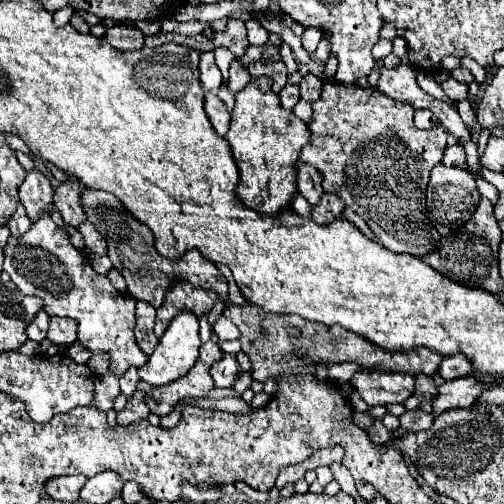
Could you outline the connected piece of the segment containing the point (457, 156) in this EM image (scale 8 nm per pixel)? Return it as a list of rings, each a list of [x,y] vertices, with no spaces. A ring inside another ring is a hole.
[[[451,145],[445,149],[443,153],[443,165],[447,167],[461,167],[461,169],[467,169],[467,163],[465,163],[465,149],[461,145]]]

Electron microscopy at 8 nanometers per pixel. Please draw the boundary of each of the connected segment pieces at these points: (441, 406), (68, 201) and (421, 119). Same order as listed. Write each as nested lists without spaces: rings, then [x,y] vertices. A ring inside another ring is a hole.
[[[475,375],[459,377],[455,381],[445,381],[439,387],[439,395],[433,401],[433,415],[445,413],[453,407],[471,407],[481,393],[487,389],[483,381],[479,381]]]
[[[77,179],[59,185],[59,189],[55,191],[55,207],[59,209],[63,221],[75,229],[79,229],[79,225],[87,221],[87,215],[79,201],[81,193],[83,193],[83,185]]]
[[[419,109],[415,111],[415,125],[419,129],[431,129],[435,125],[435,115],[429,111],[429,109]]]

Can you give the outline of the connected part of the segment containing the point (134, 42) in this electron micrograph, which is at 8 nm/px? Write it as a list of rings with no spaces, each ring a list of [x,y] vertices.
[[[115,25],[115,27],[107,27],[105,39],[119,51],[135,51],[141,49],[145,43],[145,35],[135,29],[135,27],[123,27],[123,25]]]

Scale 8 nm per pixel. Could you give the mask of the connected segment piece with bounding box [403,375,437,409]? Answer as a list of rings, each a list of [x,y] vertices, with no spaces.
[[[417,375],[417,377],[415,377],[415,387],[417,387],[415,393],[409,397],[407,403],[403,403],[405,409],[419,409],[423,401],[431,403],[431,401],[435,399],[437,387],[435,387],[435,383],[433,383],[429,377],[425,377],[425,375],[423,375],[423,377]]]

